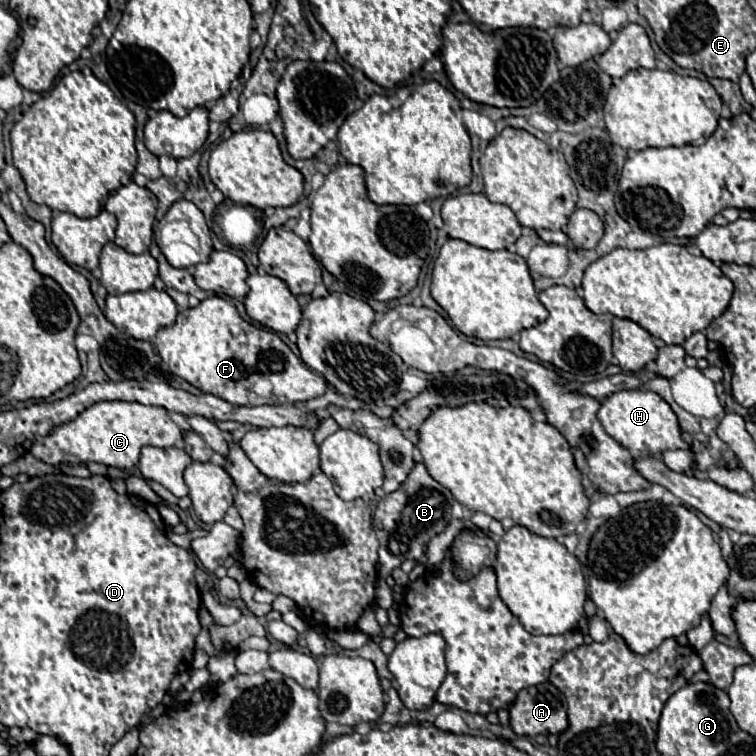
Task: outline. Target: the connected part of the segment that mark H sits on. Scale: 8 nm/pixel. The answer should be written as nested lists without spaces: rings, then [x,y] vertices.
[[[633,389],[633,391],[617,391],[601,401],[599,409],[599,421],[603,429],[625,449],[641,455],[659,455],[667,449],[685,449],[689,447],[683,437],[677,423],[677,415],[673,409],[653,391],[645,389]]]

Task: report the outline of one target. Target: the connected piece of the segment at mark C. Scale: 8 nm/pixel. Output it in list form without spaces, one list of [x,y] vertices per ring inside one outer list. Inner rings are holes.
[[[101,401],[93,407],[85,409],[77,419],[59,425],[49,435],[41,437],[33,447],[31,453],[49,465],[61,463],[85,463],[95,461],[107,467],[119,467],[129,471],[133,465],[139,463],[141,447],[177,447],[183,441],[183,431],[173,423],[163,407],[141,405],[141,403],[127,403],[127,401]]]

